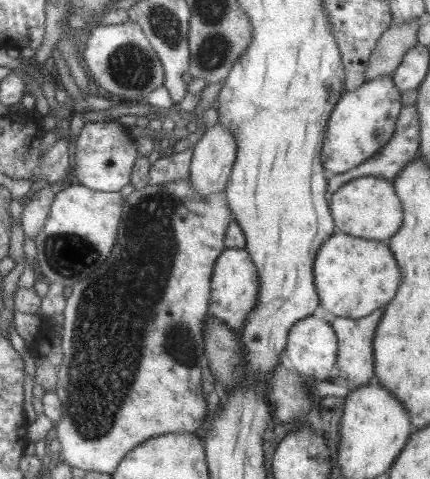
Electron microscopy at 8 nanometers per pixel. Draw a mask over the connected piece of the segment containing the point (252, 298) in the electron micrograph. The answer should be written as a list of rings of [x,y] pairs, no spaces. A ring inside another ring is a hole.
[[[225,248],[217,256],[212,269],[207,315],[221,320],[227,327],[237,331],[245,323],[249,314],[253,312],[255,304],[257,304],[259,281],[256,267],[245,248]]]

